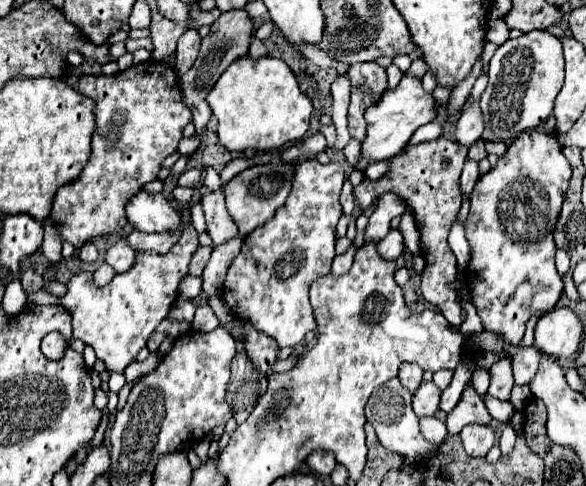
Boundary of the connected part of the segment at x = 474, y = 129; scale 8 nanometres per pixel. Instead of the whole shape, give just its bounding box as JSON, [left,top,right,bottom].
[455,74,487,146]

